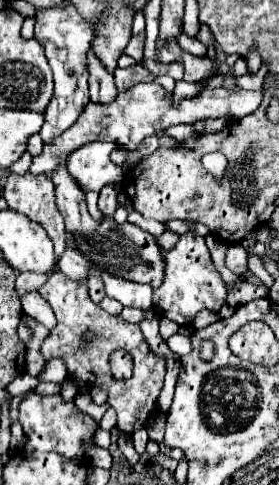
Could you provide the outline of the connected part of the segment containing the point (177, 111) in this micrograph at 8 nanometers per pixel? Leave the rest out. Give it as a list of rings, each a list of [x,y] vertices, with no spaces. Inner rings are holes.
[[[157,81],[151,83],[137,83],[131,89],[127,89],[125,93],[119,93],[115,97],[115,101],[111,103],[93,103],[89,101],[81,113],[81,117],[73,123],[73,127],[69,127],[61,137],[57,137],[57,141],[53,141],[53,145],[45,145],[43,153],[33,157],[33,165],[29,169],[31,175],[41,175],[41,173],[51,173],[57,165],[59,165],[59,157],[61,155],[69,155],[73,149],[79,149],[85,143],[91,141],[111,141],[121,145],[127,151],[137,149],[137,145],[161,131],[167,129],[171,125],[177,123],[195,123],[201,119],[219,119],[219,117],[235,117],[241,119],[249,113],[253,113],[263,99],[263,89],[259,91],[237,91],[237,93],[229,93],[225,87],[215,87],[215,89],[205,89],[199,95],[191,97],[191,99],[181,99],[175,101],[171,93],[167,93]]]

